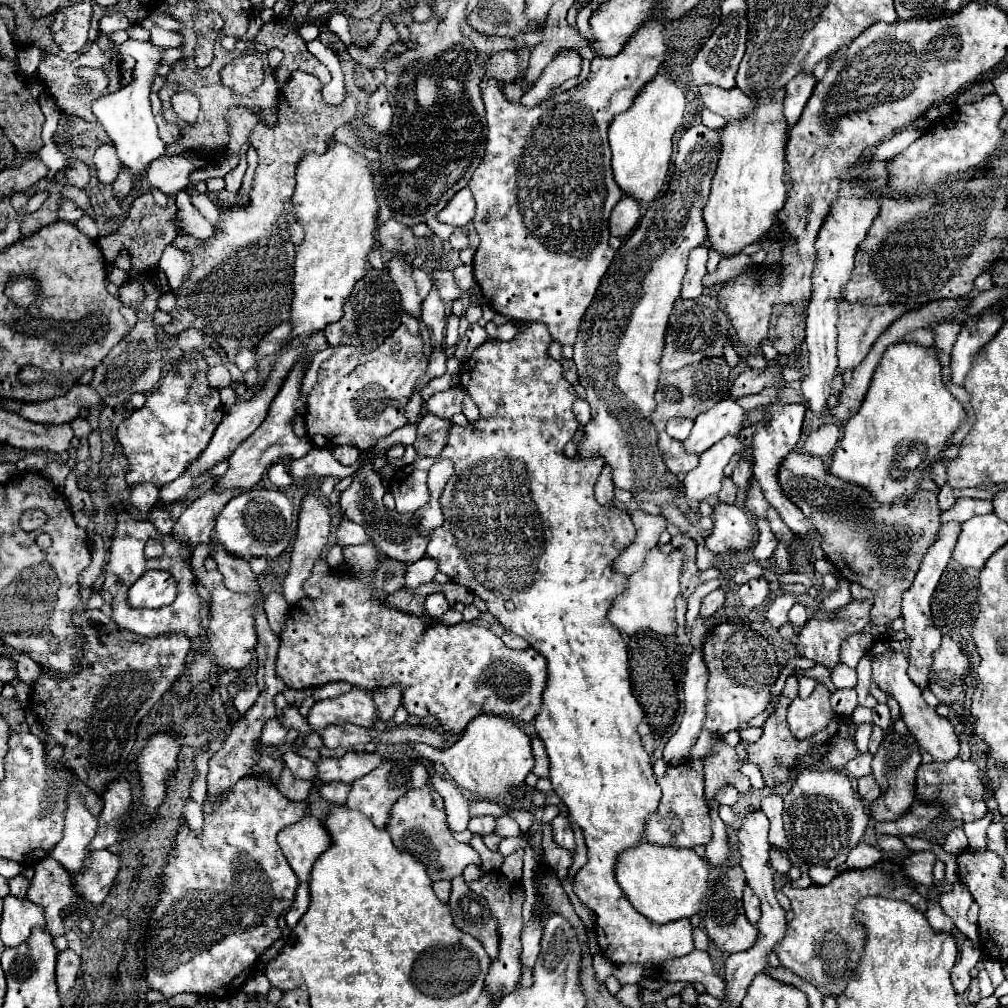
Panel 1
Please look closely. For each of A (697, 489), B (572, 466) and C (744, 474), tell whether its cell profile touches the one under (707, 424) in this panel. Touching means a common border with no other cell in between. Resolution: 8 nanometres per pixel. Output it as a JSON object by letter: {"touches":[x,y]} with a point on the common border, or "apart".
{"A":{"touches":[717,442]},"B":"apart","C":"apart"}

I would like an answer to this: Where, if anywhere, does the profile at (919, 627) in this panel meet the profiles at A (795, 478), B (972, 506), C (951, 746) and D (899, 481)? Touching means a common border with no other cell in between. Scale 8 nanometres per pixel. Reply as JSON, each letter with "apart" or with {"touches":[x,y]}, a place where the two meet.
{"A":{"touches":[918,568]},"B":{"touches":[951,520]},"C":{"touches":[908,674]},"D":"apart"}

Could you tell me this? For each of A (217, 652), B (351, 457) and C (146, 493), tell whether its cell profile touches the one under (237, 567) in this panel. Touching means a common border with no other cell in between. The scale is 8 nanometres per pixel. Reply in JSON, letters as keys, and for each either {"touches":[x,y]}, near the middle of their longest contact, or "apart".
{"A":{"touches":[239,592]},"B":"apart","C":"apart"}

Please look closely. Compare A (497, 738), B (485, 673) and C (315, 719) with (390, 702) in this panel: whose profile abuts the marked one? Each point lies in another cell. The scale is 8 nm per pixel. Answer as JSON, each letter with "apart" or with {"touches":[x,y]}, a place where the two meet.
{"A":"apart","B":{"touches":[393,686]},"C":{"touches":[374,705]}}

